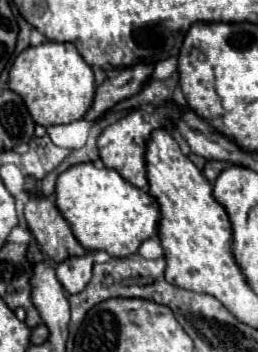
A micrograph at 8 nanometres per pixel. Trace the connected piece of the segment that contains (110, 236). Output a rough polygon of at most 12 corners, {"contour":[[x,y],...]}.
{"contour":[[75,164],[57,208],[85,250],[135,254],[159,228],[149,192]]}

